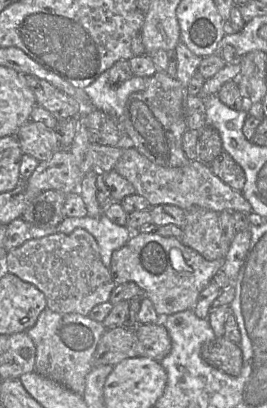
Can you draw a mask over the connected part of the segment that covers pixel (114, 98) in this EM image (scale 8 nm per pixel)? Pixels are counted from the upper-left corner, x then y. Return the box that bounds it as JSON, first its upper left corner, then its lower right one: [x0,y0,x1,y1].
[84,70,148,121]

